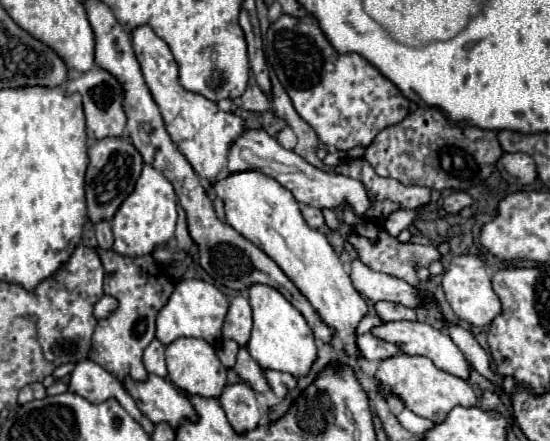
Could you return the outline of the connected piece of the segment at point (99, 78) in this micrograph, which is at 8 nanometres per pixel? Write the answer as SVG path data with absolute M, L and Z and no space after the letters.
M94 69L88 71L76 79L70 79L66 83L66 93L80 93L84 101L84 115L86 115L86 133L88 139L104 139L104 137L120 137L124 133L126 117L122 109L122 95L124 91L120 89L120 83L104 69Z

